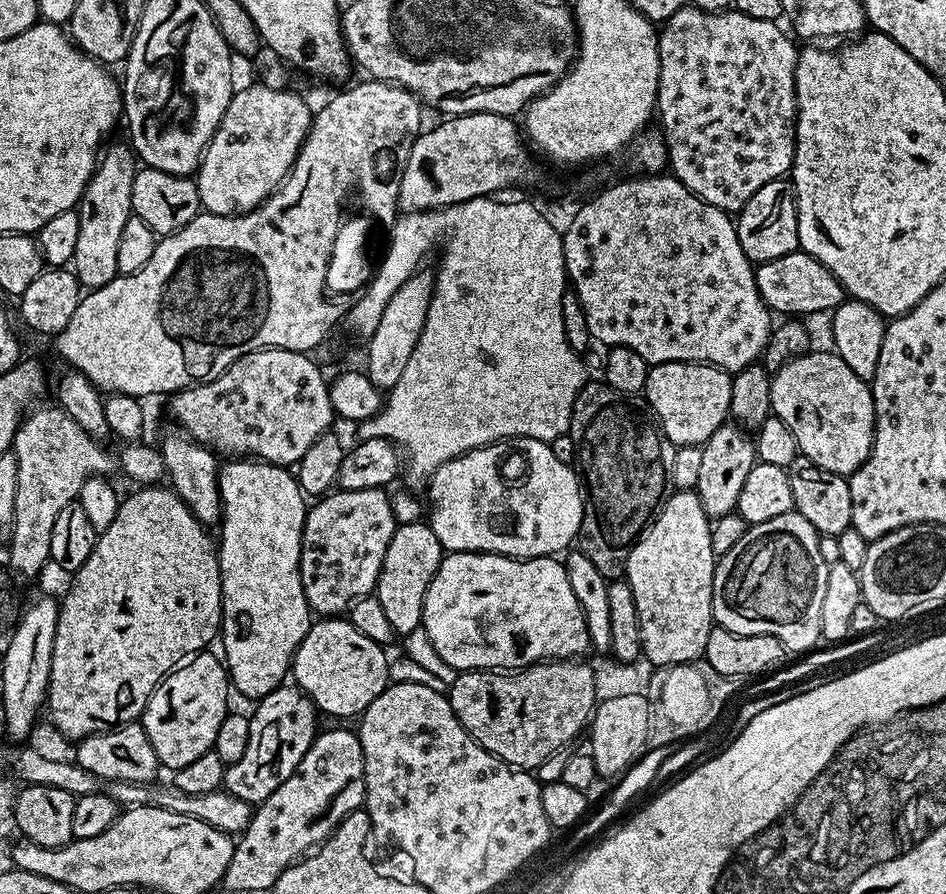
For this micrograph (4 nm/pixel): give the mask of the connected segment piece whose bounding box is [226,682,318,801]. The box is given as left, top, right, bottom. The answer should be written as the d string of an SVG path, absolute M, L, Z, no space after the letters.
M285 682L280 687L270 690L255 705L256 713L250 716L250 742L246 742L246 754L238 762L227 765L226 772L232 776L256 776L257 801L270 798L286 778L302 762L306 750L310 750L316 741L318 727L316 716L318 709L309 696L295 683Z

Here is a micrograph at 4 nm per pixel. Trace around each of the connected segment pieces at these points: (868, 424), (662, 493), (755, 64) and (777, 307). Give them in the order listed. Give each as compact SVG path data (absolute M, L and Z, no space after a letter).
M809 350L804 355L794 356L774 373L770 390L771 415L782 418L782 422L790 426L790 434L794 434L800 447L799 455L810 458L810 462L822 466L822 470L847 478L857 472L862 462L866 462L872 449L876 433L874 398L869 381L858 378L858 374L854 374L835 351L827 351Z
M603 382L592 383L585 383L574 402L570 429L571 438L576 443L575 463L582 477L584 494L578 548L586 554L586 558L590 558L590 562L594 562L594 570L598 570L598 574L605 581L611 582L621 579L627 573L628 555L633 544L669 495L670 468L666 463L666 452L664 456L666 441L663 431L659 423L646 411L641 397L627 396Z
M691 6L680 8L669 20L663 21L659 29L660 45L658 46L658 90L656 91L655 111L660 116L660 124L664 127L662 139L668 146L668 163L671 175L682 182L699 200L704 200L710 206L721 208L729 214L739 214L742 206L766 186L766 182L787 177L792 171L792 159L796 153L796 87L794 74L796 73L796 57L798 55L797 41L787 31L783 32L781 26L774 20L762 18L746 18L746 14L735 10L728 10L719 17L720 29L716 32L716 40L720 48L704 48L704 20L706 13Z
M799 250L786 254L782 258L768 260L765 264L756 264L756 285L758 294L763 298L773 313L788 312L784 314L802 314L798 312L824 312L831 313L846 299L844 287L810 254Z

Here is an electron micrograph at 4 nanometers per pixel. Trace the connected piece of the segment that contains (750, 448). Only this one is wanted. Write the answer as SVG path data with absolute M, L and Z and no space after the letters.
M725 422L718 426L718 430L714 430L714 434L710 434L710 438L702 446L702 466L694 489L696 497L702 502L702 510L709 518L736 511L742 482L746 482L750 470L757 462L756 441L741 425Z

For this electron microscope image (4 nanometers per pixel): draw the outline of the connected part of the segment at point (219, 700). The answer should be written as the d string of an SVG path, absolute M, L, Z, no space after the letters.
M201 650L173 668L152 691L152 697L144 707L144 729L165 769L190 766L190 762L202 758L202 754L213 751L218 726L222 726L224 717L230 711L227 667L219 655L211 656L210 653Z

